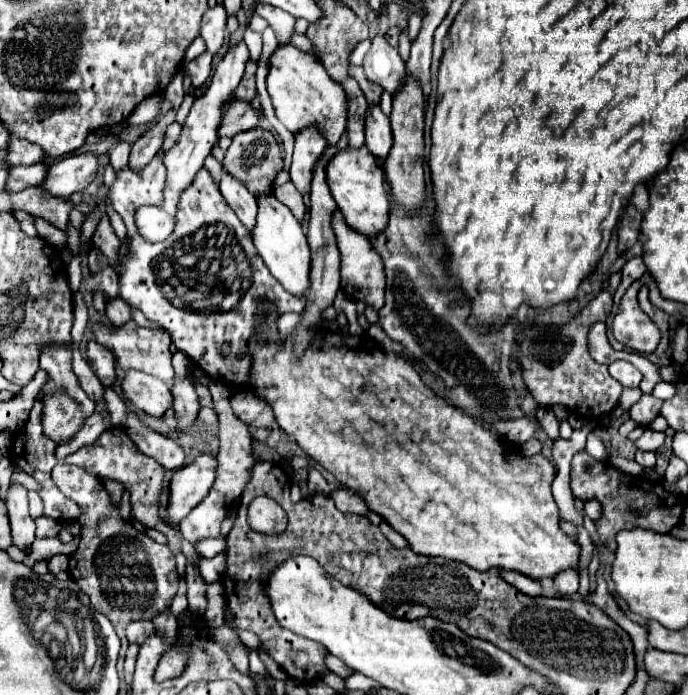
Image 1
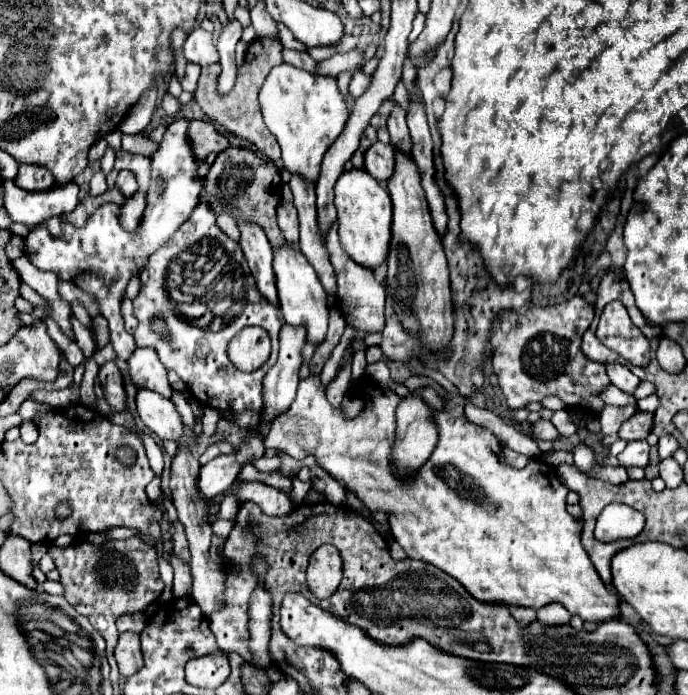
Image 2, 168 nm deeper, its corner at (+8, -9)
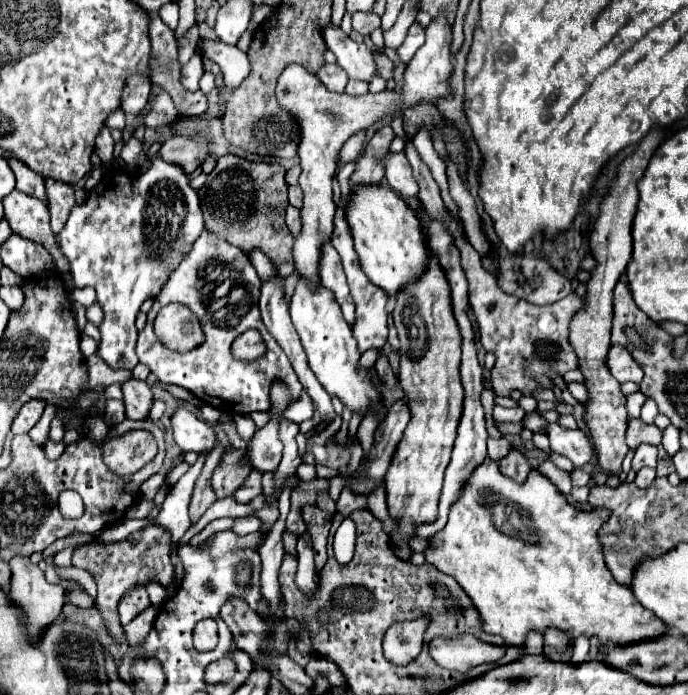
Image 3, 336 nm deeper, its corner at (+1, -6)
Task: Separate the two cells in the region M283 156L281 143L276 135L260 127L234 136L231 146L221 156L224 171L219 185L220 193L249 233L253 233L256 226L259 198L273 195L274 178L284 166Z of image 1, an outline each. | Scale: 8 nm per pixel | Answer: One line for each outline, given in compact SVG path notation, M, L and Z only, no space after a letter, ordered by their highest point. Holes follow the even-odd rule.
M260 127L240 133L232 138L231 146L222 154L221 165L224 171L236 180L240 180L251 194L260 197L273 195L274 178L284 166L283 150L275 134Z
M223 171L222 181L219 185L220 193L228 206L234 210L236 216L245 226L245 230L253 233L257 222L259 201L251 194L246 186L230 174Z

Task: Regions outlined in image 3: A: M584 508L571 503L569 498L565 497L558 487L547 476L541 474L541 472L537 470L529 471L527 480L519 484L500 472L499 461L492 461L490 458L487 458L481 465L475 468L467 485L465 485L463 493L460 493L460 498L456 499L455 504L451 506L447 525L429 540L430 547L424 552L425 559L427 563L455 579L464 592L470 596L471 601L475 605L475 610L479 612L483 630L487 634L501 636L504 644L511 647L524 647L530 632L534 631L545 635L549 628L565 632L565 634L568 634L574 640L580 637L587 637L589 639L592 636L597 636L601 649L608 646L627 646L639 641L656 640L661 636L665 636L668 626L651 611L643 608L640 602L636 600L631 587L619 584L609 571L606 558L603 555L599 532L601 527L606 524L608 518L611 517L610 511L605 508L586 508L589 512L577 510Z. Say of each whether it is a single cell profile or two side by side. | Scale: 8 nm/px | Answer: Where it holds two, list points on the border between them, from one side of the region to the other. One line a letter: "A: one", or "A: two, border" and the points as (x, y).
A: one

